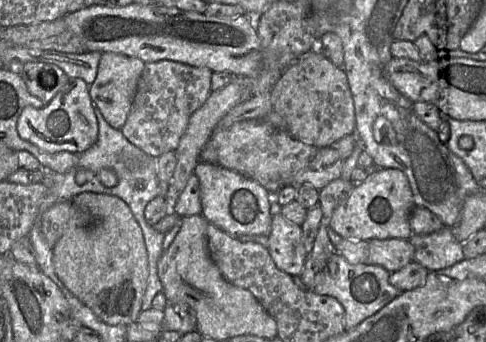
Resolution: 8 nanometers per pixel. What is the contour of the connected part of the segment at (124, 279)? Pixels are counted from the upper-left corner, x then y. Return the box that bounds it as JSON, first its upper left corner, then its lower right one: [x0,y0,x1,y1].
[53,193,149,326]

